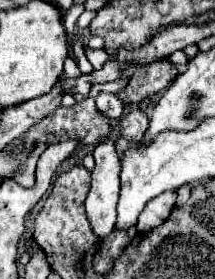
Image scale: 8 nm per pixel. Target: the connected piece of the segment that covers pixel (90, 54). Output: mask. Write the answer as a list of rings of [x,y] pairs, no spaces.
[[[84,45],[84,55],[88,57],[88,61],[92,63],[94,69],[100,69],[108,59],[108,53],[104,49],[90,49],[88,45]]]

